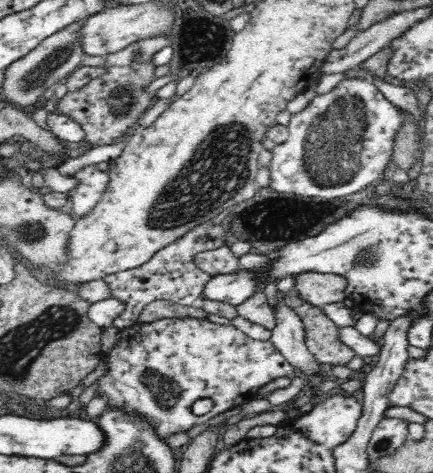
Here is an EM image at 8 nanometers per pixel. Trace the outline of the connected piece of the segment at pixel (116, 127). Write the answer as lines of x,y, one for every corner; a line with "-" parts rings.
166,37
144,39
128,45
118,52
107,54
103,74
89,80
78,90
67,91
63,98
55,99
50,104
52,112
57,116
74,118
82,126
87,142
92,146
108,146
116,142
128,142
139,129
140,119
150,108
156,95
146,94
146,88
154,80
154,55
169,44

